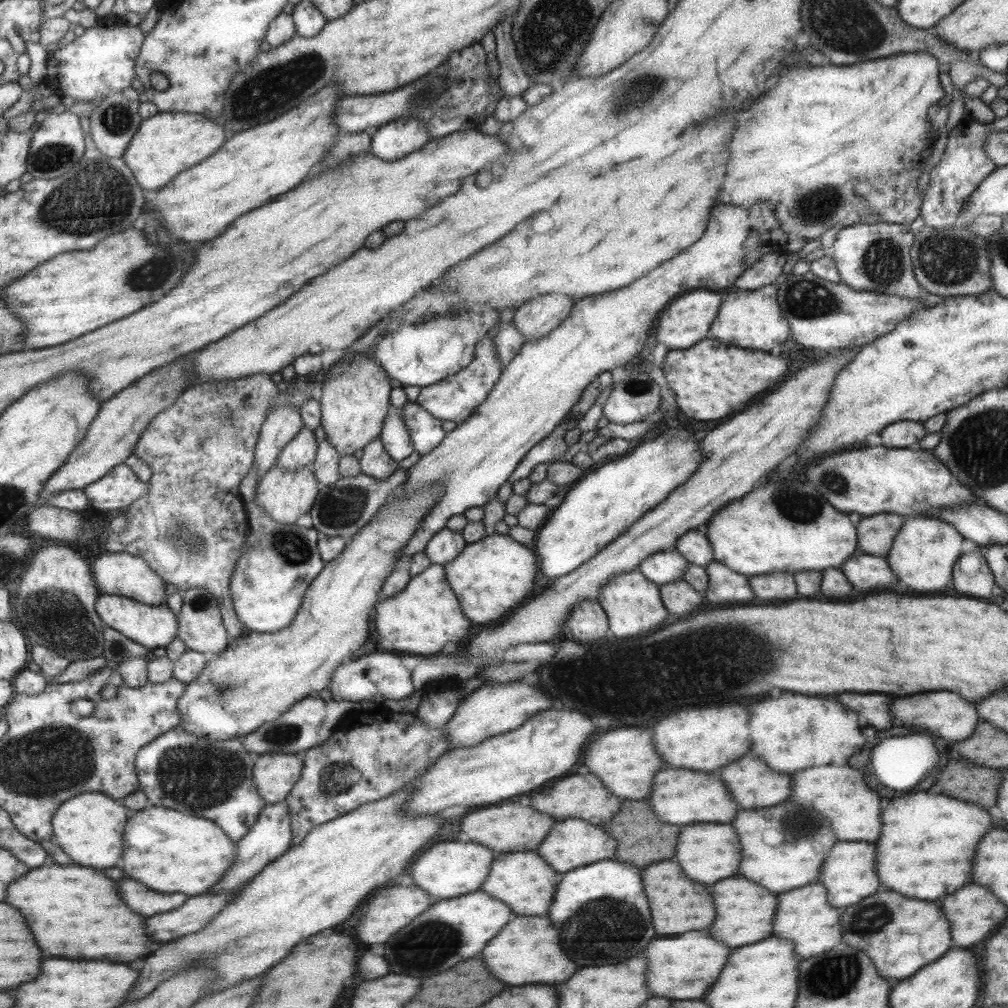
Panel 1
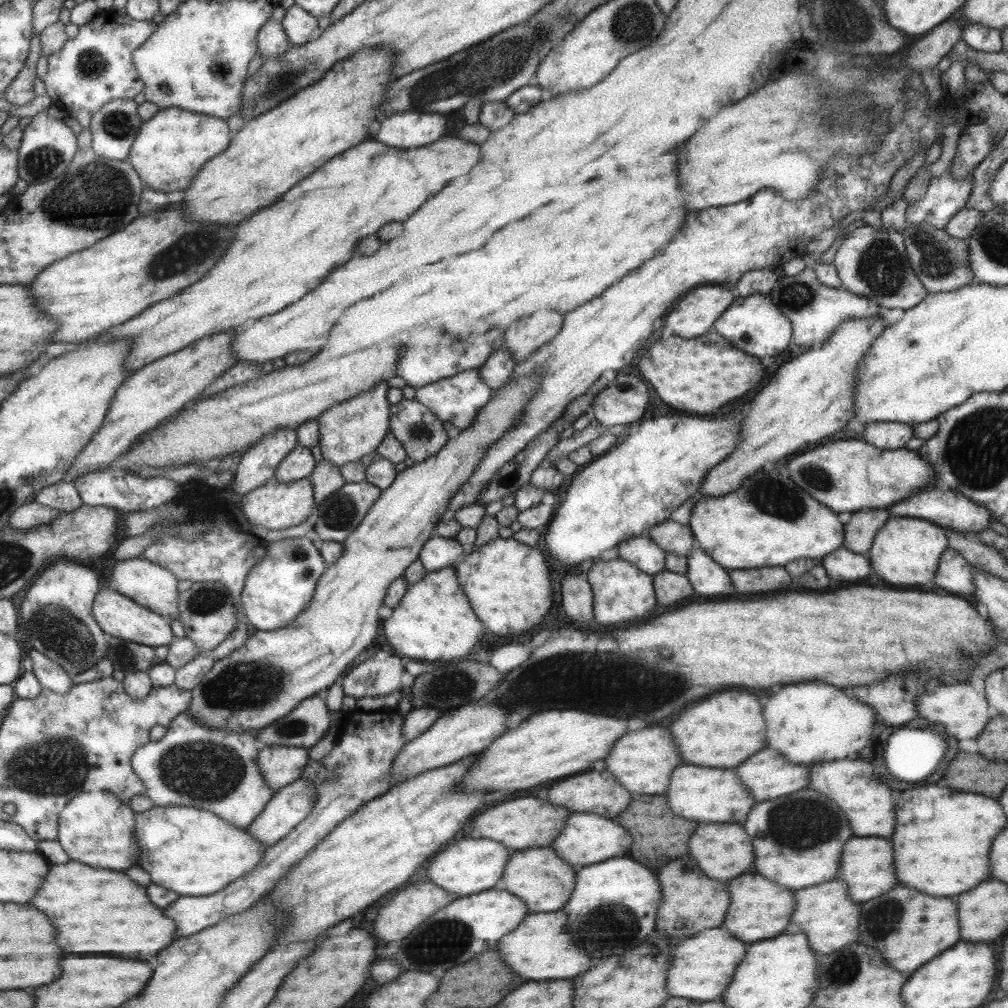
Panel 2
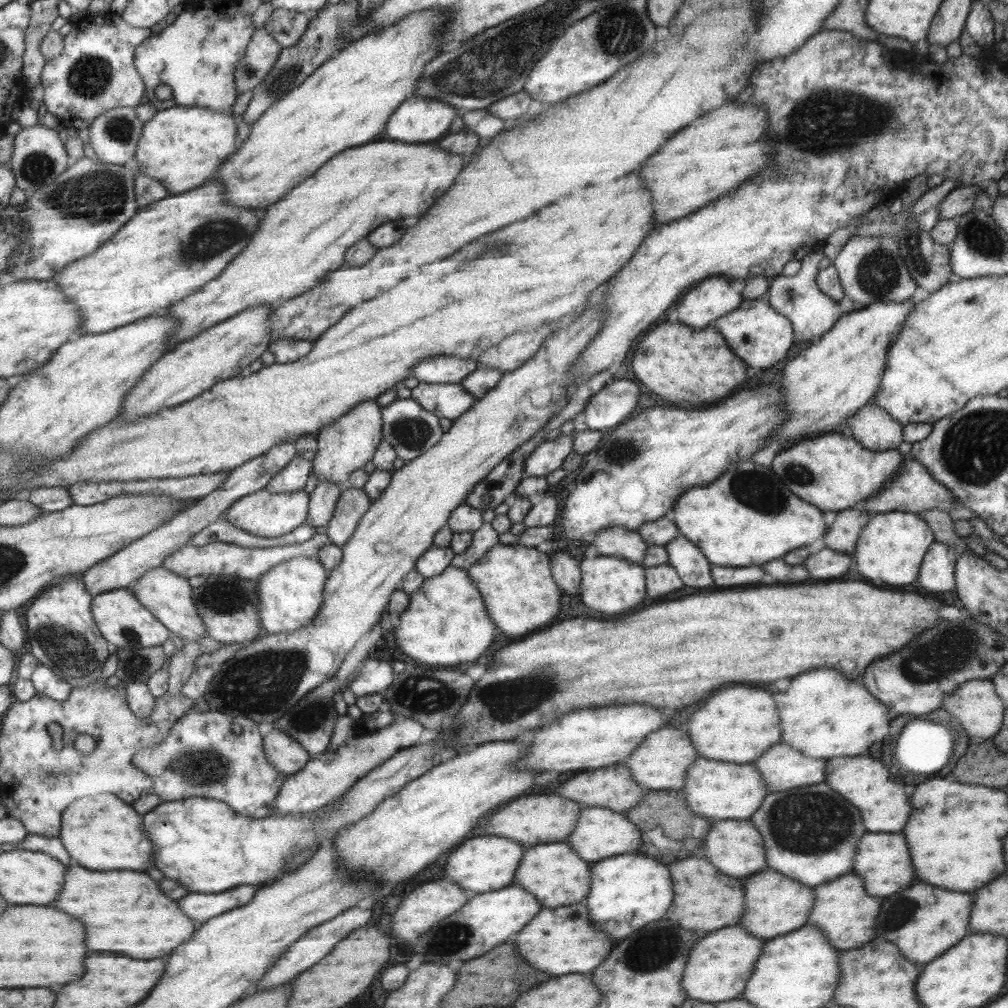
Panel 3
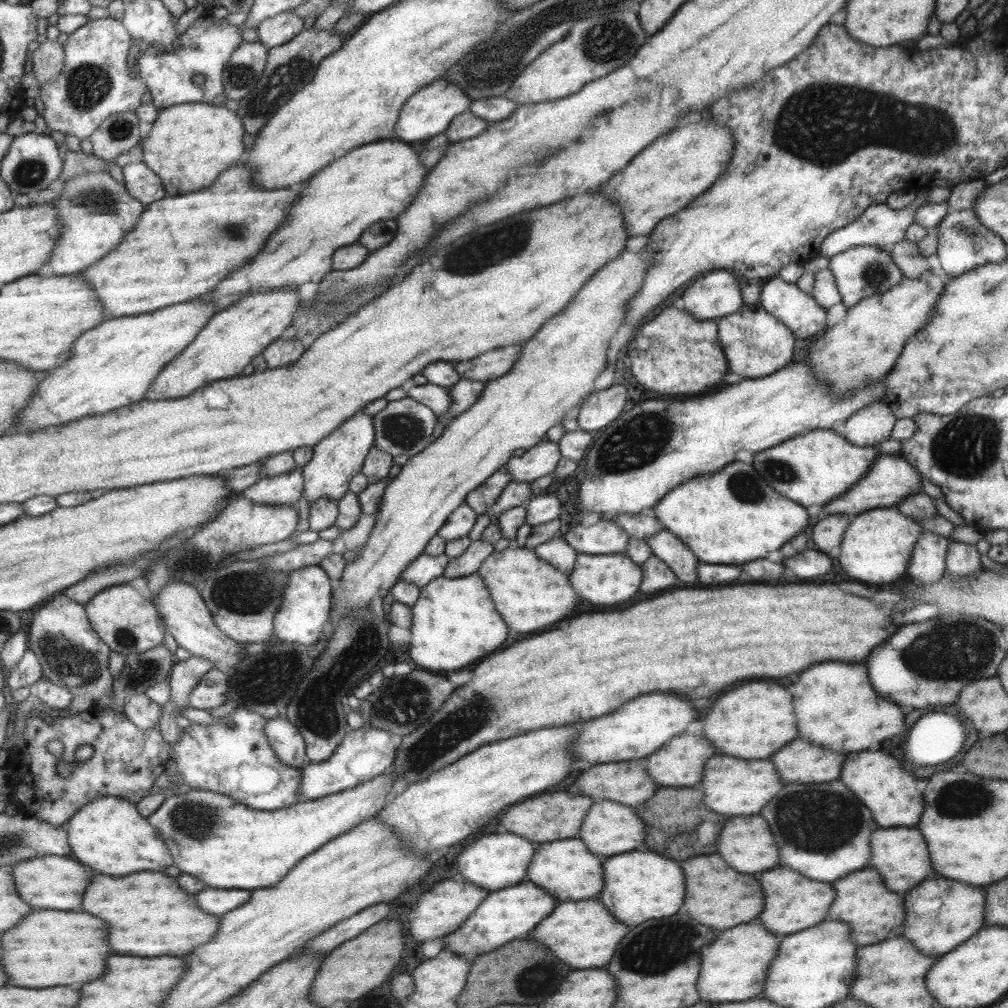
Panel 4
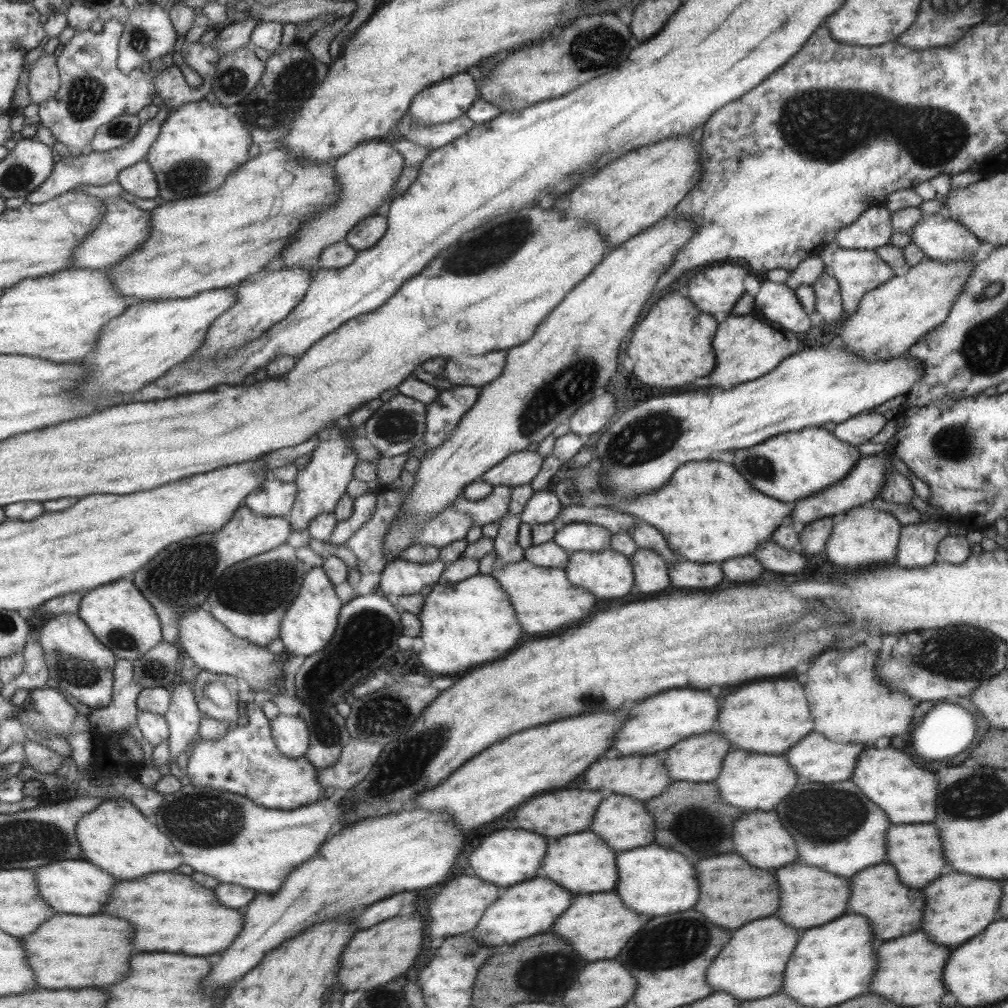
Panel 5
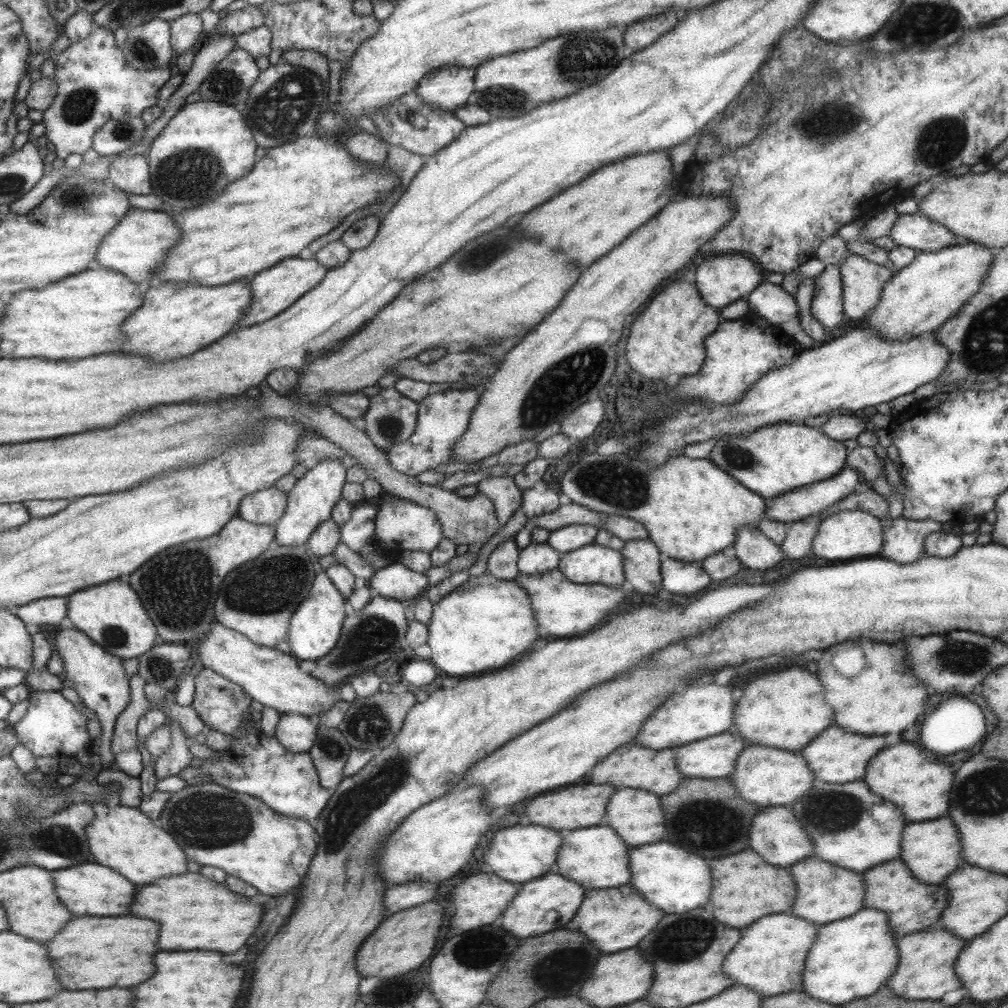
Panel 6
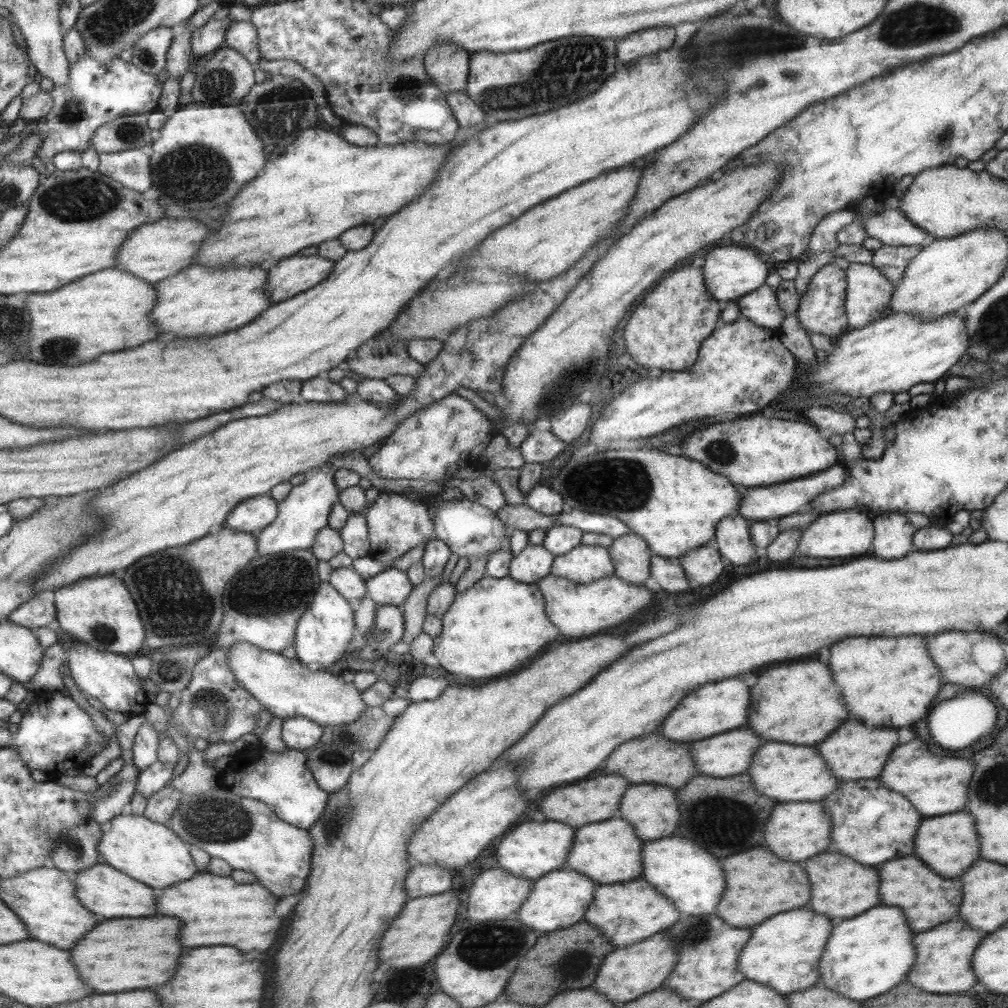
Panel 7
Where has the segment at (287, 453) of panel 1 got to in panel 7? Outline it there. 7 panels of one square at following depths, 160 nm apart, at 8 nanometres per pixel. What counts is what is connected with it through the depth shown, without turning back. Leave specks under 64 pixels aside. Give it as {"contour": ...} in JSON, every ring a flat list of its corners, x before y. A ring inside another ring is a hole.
{"contour":[[270,493,261,494,258,497,248,498,247,501,235,507,227,522,223,525,233,531,243,531,251,534,259,533,265,526,269,525,277,516,277,502,273,501]]}

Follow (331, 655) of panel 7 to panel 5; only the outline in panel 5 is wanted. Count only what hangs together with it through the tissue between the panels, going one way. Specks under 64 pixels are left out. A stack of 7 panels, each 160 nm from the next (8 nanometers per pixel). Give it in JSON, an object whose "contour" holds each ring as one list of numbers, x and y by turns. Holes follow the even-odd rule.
{"contour":[[321,567,311,568,302,580,298,596,286,609,281,622,278,638,283,642,288,657,302,654,307,657,319,652,331,641,335,632,342,604,333,591,334,584,327,578]]}

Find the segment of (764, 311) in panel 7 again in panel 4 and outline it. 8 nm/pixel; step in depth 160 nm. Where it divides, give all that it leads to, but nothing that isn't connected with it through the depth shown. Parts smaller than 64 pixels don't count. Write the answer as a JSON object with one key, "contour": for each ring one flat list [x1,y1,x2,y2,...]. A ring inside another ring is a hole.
{"contour":[[777,276,764,283,758,304,787,326,795,338,807,338,826,328,826,310,815,303,809,293,799,290,795,283,785,282]]}

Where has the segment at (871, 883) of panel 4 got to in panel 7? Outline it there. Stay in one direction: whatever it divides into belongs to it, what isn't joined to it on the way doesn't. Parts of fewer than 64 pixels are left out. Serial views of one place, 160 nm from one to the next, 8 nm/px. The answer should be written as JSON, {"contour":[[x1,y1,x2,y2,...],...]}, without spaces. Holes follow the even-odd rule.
{"contour":[[915,856,897,858,885,862,879,870,879,896,880,902,887,906,899,906,905,914,905,920,913,928,913,932,929,930,937,924,955,919,959,902,961,902,961,886,959,878,939,878,928,866,923,866,923,861]]}

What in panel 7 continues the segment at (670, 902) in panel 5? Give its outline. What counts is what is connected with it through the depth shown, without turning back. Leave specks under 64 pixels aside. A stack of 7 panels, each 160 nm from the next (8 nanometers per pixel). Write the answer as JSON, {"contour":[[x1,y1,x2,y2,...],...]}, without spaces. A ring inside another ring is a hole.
{"contour":[[679,836,659,838,653,842,642,843,642,846,643,864,640,878,649,882,657,892,673,902,673,906,681,914,699,916,699,914,711,914,715,910,725,890,725,878,717,858,713,858,703,848,697,850,697,842]]}

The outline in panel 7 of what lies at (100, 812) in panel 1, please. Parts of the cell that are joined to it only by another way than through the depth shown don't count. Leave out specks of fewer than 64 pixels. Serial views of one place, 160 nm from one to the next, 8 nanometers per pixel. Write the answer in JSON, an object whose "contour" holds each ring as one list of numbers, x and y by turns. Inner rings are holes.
{"contour":[[121,815,110,822,111,829,104,832,99,843,103,862,147,882,153,888,169,888,177,882,191,880,199,868,191,856,191,845,171,827,153,822,147,815]]}

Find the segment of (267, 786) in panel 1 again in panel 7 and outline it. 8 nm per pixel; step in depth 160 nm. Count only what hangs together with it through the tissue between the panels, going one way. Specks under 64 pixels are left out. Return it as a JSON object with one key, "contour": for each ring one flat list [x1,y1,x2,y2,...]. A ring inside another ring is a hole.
{"contour":[[294,716,283,719,280,737,287,749,309,749,319,740,322,727,311,719]]}

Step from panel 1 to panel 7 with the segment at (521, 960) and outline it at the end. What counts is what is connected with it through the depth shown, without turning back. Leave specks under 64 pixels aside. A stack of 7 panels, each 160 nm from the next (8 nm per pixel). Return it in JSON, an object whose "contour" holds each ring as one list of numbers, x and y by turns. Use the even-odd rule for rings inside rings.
{"contour":[[643,878,597,886,599,888,595,890,584,918,598,928,611,944,617,942,617,946,625,946,639,942,645,936,661,932,679,920,681,913,675,910,671,901,661,893,657,894,653,886]]}

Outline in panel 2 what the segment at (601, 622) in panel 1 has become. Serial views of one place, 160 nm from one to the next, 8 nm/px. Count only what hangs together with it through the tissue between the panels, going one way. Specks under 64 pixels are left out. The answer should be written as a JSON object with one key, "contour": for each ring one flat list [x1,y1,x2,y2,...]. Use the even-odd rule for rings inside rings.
{"contour":[[565,574,561,578,561,596,561,608,573,622,589,622,593,618,592,590,581,576]]}

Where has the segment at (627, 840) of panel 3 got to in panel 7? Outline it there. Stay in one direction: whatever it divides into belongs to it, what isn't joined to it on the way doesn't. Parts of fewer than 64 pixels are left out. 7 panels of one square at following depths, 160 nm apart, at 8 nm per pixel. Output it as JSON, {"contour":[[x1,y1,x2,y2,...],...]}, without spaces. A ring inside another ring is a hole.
{"contour":[[633,784,625,790,619,804,621,818,629,821,637,836,643,840,657,840,663,836,671,836,679,826,679,807,676,789,665,785]]}

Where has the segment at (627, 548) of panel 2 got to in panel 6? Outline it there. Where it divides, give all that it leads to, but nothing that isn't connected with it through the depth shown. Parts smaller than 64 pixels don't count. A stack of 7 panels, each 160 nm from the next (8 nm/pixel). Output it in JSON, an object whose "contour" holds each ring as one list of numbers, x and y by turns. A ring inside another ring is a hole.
{"contour":[[571,524,549,531,546,543,560,553,593,543,599,528,587,524]]}

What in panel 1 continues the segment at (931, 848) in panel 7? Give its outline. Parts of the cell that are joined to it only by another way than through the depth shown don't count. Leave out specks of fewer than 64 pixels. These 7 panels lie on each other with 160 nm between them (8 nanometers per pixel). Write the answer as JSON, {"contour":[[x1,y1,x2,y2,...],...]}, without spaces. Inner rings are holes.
{"contour":[[836,840,831,850,828,850,825,855,816,882,827,889,829,904,838,909,843,906,851,906,863,898,871,896,879,888,879,880,875,874,875,844]]}

